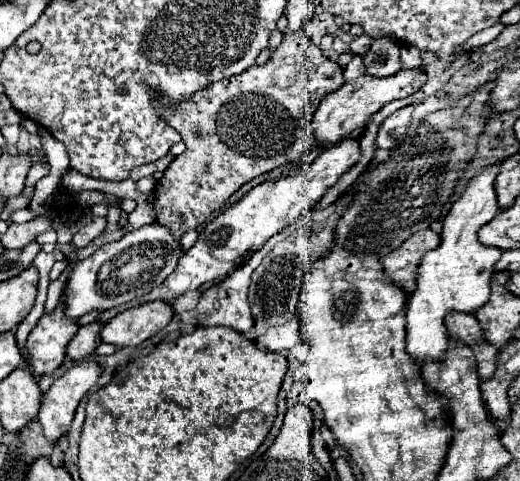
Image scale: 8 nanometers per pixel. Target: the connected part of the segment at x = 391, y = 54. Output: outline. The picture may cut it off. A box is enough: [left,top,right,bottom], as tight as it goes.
[364,36,402,76]

